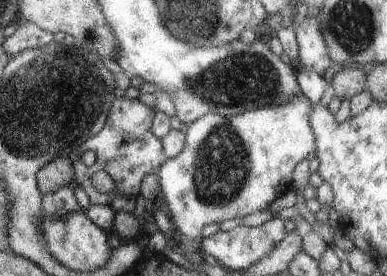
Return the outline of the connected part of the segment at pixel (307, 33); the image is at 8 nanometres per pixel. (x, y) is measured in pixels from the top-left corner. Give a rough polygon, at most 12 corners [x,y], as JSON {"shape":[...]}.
{"shape":[[316,16],[294,24],[294,68],[333,66]]}

